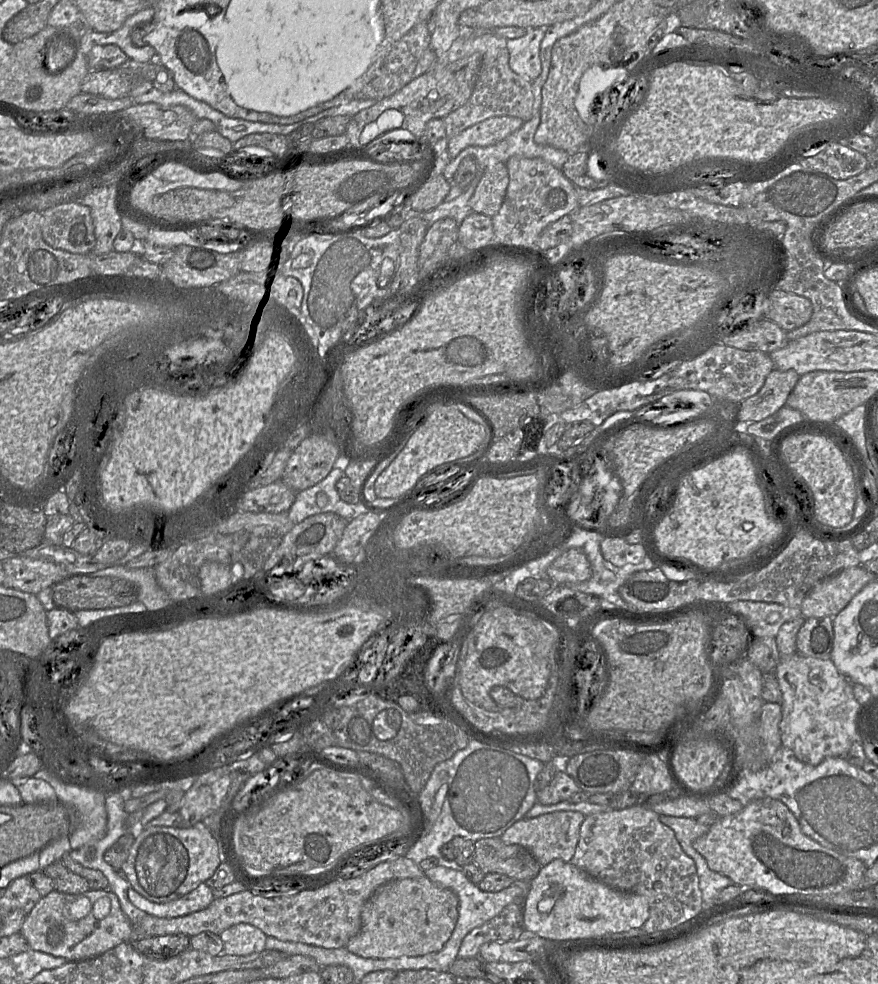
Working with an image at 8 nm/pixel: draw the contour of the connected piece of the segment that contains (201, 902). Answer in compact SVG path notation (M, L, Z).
M205 882L182 898L167 903L151 902L140 895L132 886L128 888L127 894L135 907L149 915L160 918L181 917L203 910L215 898L212 889Z

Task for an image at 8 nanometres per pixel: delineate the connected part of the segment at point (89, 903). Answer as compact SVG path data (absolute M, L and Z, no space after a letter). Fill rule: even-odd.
M108 889L89 890L81 894L66 894L53 890L27 911L20 932L26 938L29 949L43 951L54 956L64 957L68 961L95 958L111 948L132 940L134 925L121 909L118 897Z

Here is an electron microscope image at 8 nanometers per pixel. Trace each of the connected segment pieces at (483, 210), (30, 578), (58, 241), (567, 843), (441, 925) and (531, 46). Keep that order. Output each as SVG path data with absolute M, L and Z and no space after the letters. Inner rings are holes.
M505 162L489 164L469 199L471 211L493 217L502 205L508 183Z
M17 555L2 562L5 572L2 585L35 595L69 576L77 576L69 575L64 567L53 562L26 556Z
M66 202L40 212L42 237L48 245L77 254L92 252L96 239L88 206Z
M557 811L540 815L532 819L521 819L508 828L500 839L505 844L517 844L526 848L545 866L555 859L570 862L574 857L580 838L580 828L586 816L576 811Z
M428 877L391 880L380 886L365 903L361 913L361 929L346 948L363 958L389 959L417 957L440 950L450 938L458 919L458 897L450 889L434 884Z
M533 28L520 38L507 39L510 68L522 78L533 82L542 70L540 44L545 28Z

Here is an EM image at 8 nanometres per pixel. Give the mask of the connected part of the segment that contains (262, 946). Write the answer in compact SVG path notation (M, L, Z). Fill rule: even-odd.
M247 923L230 926L220 934L220 938L225 955L246 956L266 949L267 935Z

